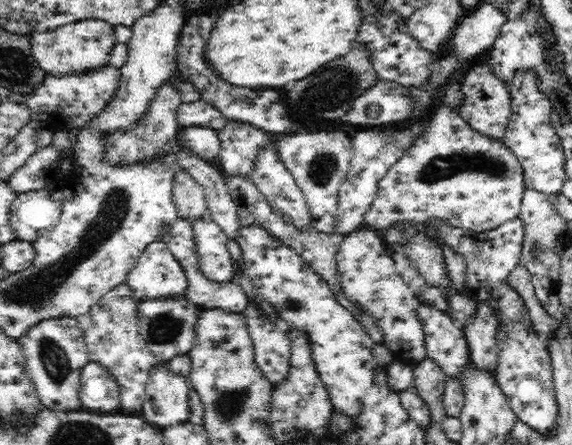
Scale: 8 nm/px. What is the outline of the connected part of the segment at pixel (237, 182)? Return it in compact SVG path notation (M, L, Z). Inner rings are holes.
M220 168L224 181L226 182L231 198L234 199L238 214L238 231L244 230L252 226L260 226L270 238L280 242L284 248L290 248L296 252L305 263L315 272L320 274L338 294L338 288L335 287L335 261L334 255L336 247L342 241L342 236L330 236L327 231L321 232L312 226L300 227L291 219L287 219L283 213L276 211L268 201L266 195L258 189L258 186L253 182L253 179L248 173L236 173L232 175Z

